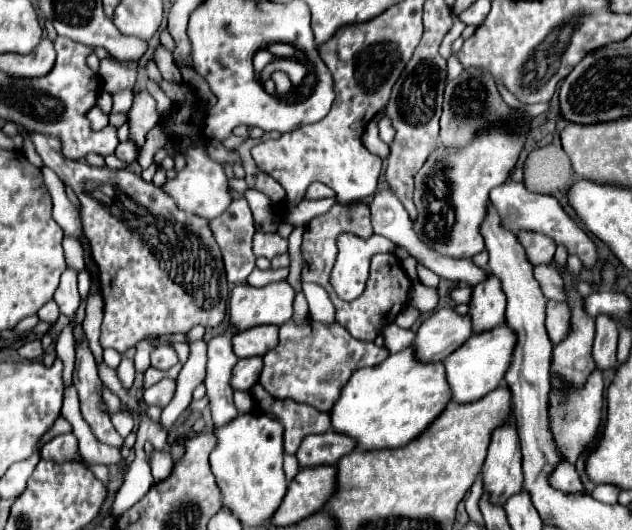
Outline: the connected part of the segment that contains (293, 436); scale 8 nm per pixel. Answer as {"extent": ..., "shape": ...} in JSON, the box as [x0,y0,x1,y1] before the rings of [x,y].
{"extent":[252,383,330,455],"shape":[[[260,383],[252,387],[252,395],[260,409],[272,411],[284,425],[284,451],[290,455],[296,453],[300,441],[306,435],[320,435],[330,429],[328,413],[322,413],[306,403],[270,397],[270,393],[266,393],[266,389],[262,389]]]}

